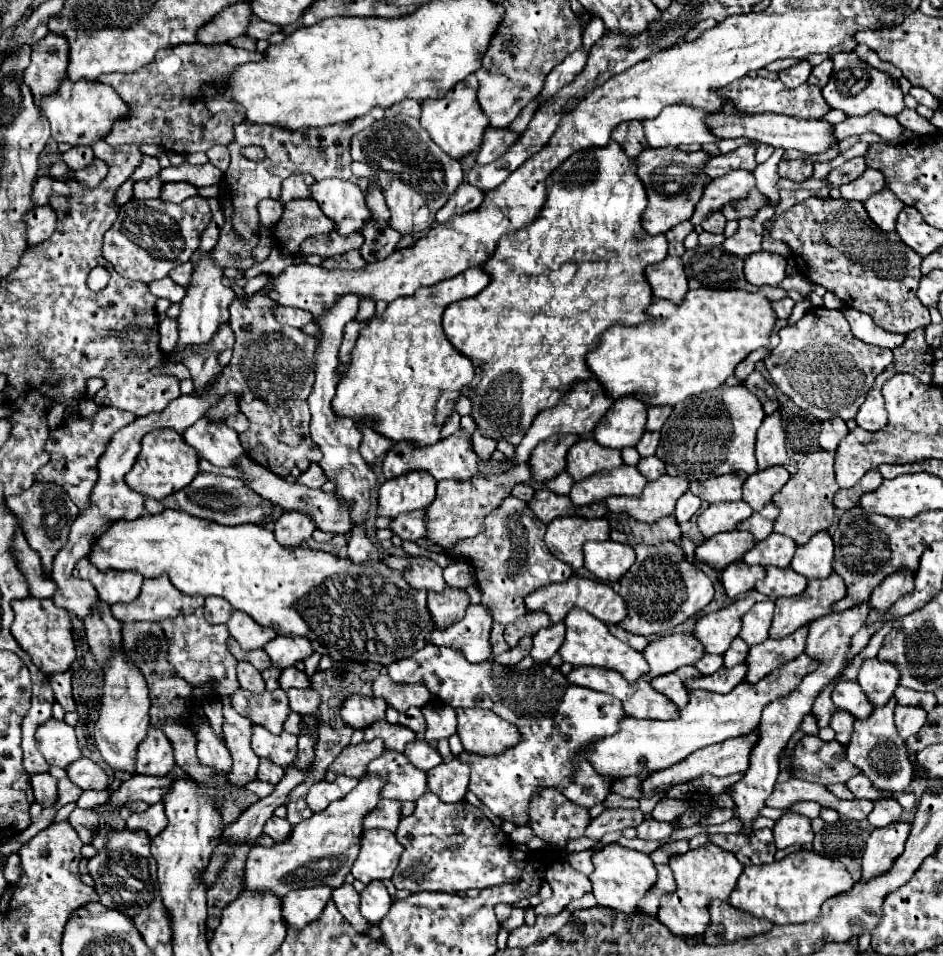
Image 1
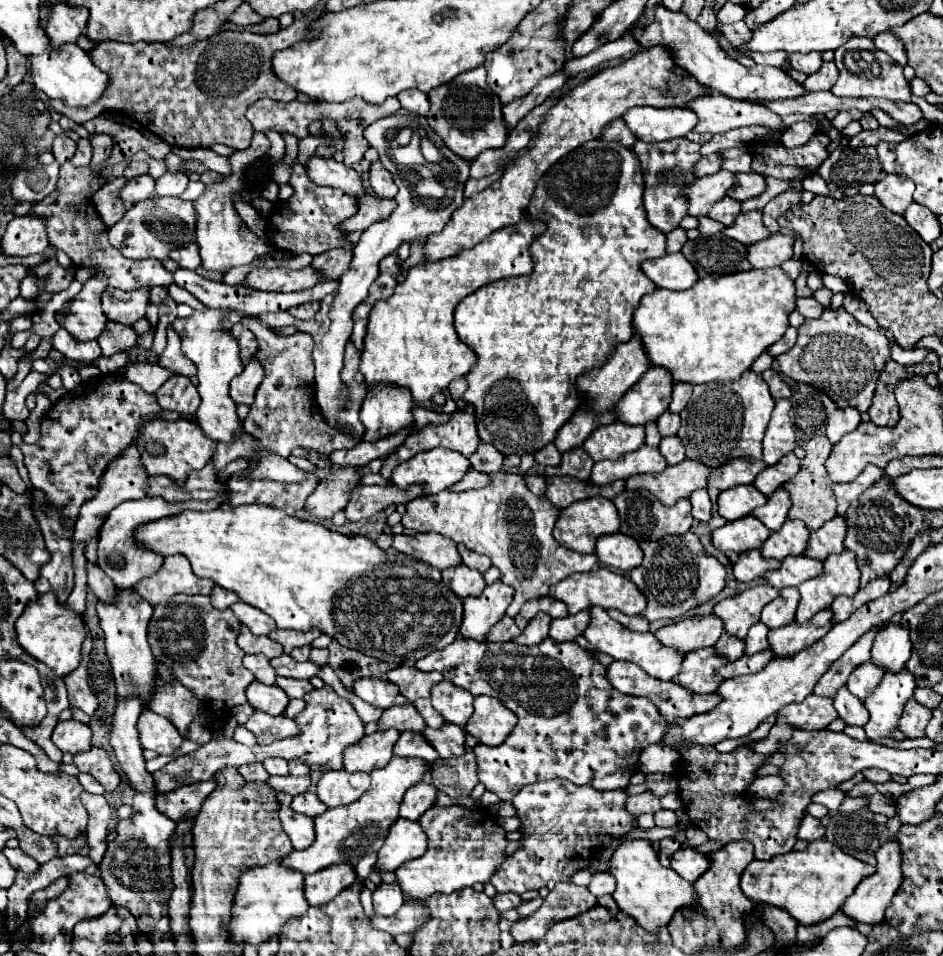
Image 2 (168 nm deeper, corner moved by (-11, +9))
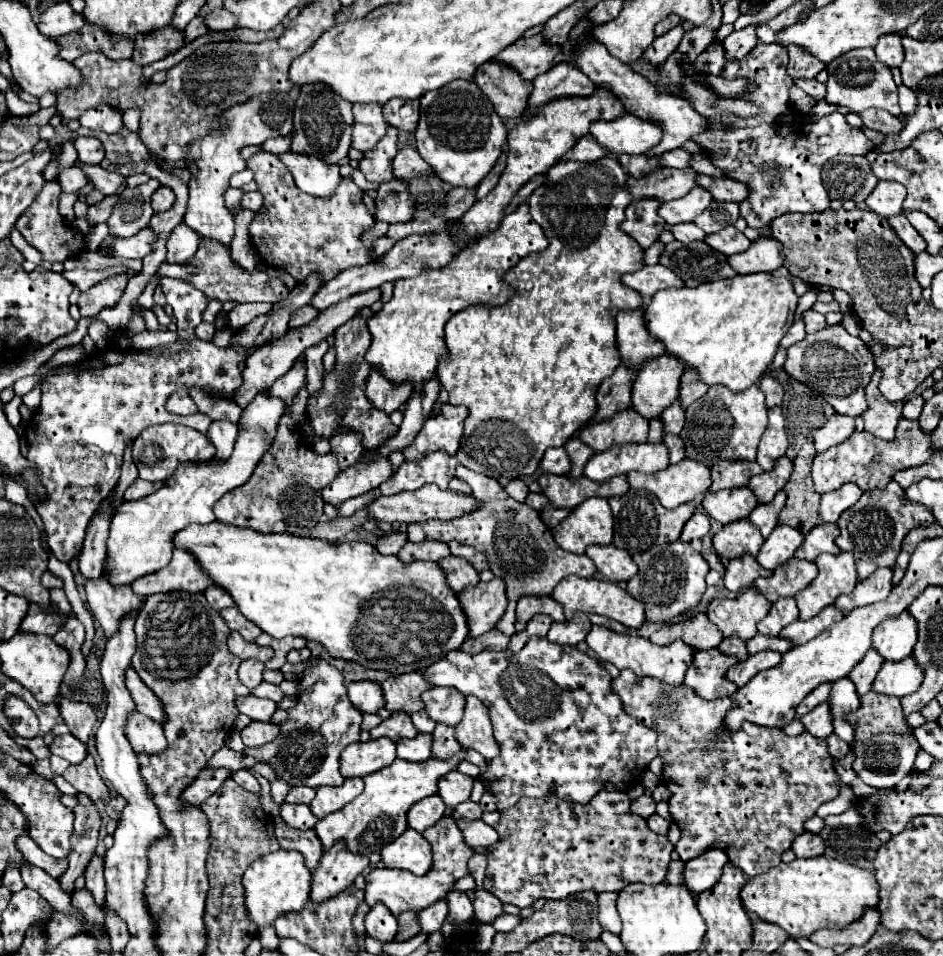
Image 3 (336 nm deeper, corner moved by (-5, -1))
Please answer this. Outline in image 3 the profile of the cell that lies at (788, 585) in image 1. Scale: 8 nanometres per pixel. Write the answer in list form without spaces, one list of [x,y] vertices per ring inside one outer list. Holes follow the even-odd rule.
[[[792,558],[786,564],[778,566],[770,578],[758,578],[754,580],[754,586],[772,602],[796,596],[802,588],[806,588],[818,574],[818,568],[814,562]]]

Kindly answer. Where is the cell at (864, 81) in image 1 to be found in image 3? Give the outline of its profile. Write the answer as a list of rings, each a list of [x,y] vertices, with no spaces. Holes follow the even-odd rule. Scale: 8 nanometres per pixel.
[[[856,48],[850,50],[836,60],[832,60],[828,66],[828,94],[826,100],[836,106],[846,106],[852,112],[864,112],[866,108],[882,108],[894,116],[900,116],[898,106],[898,88],[892,80],[892,72],[886,64],[876,60],[876,54],[872,48]]]

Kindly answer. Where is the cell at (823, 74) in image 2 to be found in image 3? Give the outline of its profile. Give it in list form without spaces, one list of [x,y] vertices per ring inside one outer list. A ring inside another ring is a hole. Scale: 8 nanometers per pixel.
[[[796,80],[794,82],[798,88],[802,88],[806,94],[810,94],[810,96],[814,96],[816,100],[822,100],[824,96],[826,96],[826,86],[822,84],[822,82],[818,82],[818,80]]]

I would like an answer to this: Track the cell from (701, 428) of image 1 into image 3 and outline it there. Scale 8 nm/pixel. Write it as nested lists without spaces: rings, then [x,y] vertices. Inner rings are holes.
[[[710,386],[708,394],[686,410],[686,426],[680,438],[686,442],[686,456],[706,466],[718,460],[754,460],[766,422],[768,408],[758,386],[742,392],[730,392],[726,386]]]

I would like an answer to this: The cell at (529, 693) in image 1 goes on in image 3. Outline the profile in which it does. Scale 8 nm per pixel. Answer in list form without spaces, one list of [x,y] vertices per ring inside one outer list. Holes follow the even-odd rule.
[[[534,636],[518,654],[504,650],[470,656],[462,650],[454,650],[438,660],[438,664],[426,668],[424,678],[432,686],[450,686],[464,696],[474,694],[490,712],[498,712],[496,740],[500,744],[500,756],[490,760],[486,774],[480,778],[498,798],[498,810],[514,806],[524,796],[558,796],[562,800],[588,804],[600,790],[624,790],[632,780],[634,784],[640,782],[648,764],[658,756],[656,732],[638,724],[638,720],[622,710],[618,696],[610,692],[612,678],[608,670],[578,648]]]

